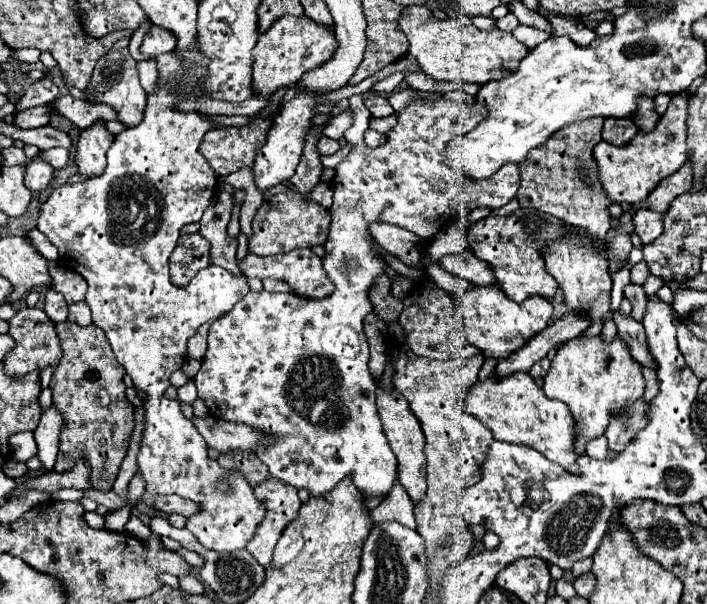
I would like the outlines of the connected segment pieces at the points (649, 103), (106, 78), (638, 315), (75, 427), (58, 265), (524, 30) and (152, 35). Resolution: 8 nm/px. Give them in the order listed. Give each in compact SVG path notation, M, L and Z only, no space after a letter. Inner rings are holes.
M640 96L640 106L638 106L638 110L636 110L634 116L636 116L634 122L638 124L638 128L640 128L642 132L650 132L650 130L656 126L658 118L660 118L660 116L654 112L654 100L652 100L652 98L646 98L646 96Z
M128 38L118 40L112 46L112 50L96 62L94 76L92 76L92 82L86 90L86 94L88 94L88 100L110 104L118 112L118 120L122 124L126 124L128 128L140 124L140 120L144 116L144 108L146 108L146 92L144 92L144 88L140 86L140 80L138 80L136 60L128 52Z
M628 284L624 288L624 298L628 298L632 304L632 318L642 320L644 318L644 302L646 302L644 288L636 286L636 284Z
M66 320L56 326L56 332L60 336L62 358L52 376L50 388L54 390L54 406L64 414L66 426L60 434L60 450L58 450L58 458L54 464L54 472L66 472L68 468L72 468L72 464L78 458L86 458L92 468L94 488L108 492L108 490L112 490L112 484L120 470L120 462L124 460L128 444L130 444L130 434L134 430L134 408L126 400L126 394L124 394L124 390L126 390L124 380L122 380L124 368L118 364L102 328L98 328L94 324L78 326L78 324L72 324Z
M50 262L50 276L52 276L52 288L64 294L68 304L82 302L88 290L88 284L80 274L76 274L72 268L68 268L62 262Z
M518 26L514 32L514 38L518 42L522 42L526 48L534 48L536 44L544 42L546 40L546 32L540 32L536 28L530 28L530 26Z
M156 24L150 28L150 32L144 36L142 40L142 46L140 46L140 52L148 58L156 58L158 54L164 54L164 52L172 52L176 48L176 36L174 32L170 30L164 30L164 28L158 28Z

